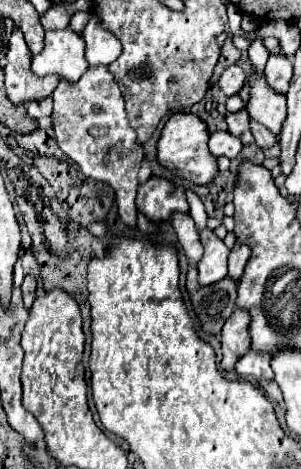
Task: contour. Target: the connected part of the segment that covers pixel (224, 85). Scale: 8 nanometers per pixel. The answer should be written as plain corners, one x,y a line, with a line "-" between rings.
231,65
223,71
223,75
219,77
219,89
229,97
229,95
237,95
237,91
245,85
245,73
239,65

